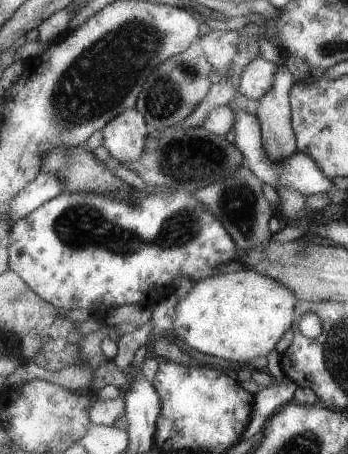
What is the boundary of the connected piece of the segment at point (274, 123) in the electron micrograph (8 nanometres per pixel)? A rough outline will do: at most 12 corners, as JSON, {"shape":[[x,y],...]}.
{"shape":[[277,66],[274,86],[256,115],[272,160],[299,151],[291,117],[296,80]]}

